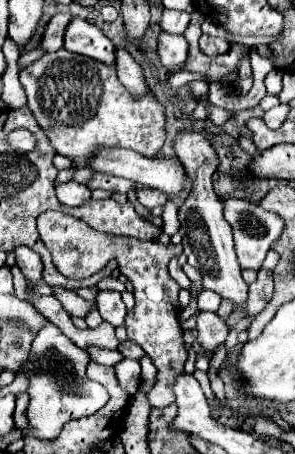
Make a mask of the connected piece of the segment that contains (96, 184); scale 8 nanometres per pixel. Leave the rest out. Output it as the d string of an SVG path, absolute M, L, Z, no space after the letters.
M94 172L94 176L86 182L86 186L90 190L102 188L102 190L110 190L110 192L128 192L130 188L136 188L136 184L130 182L130 180L108 176L108 174L102 174L102 172Z

